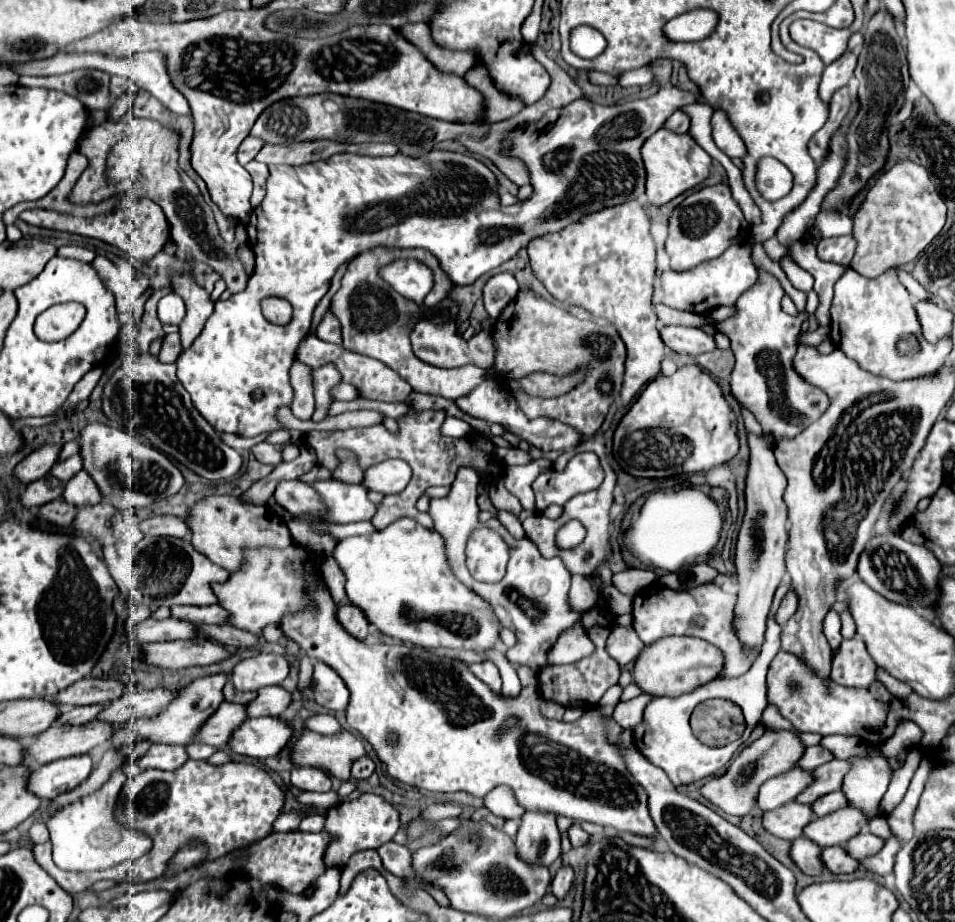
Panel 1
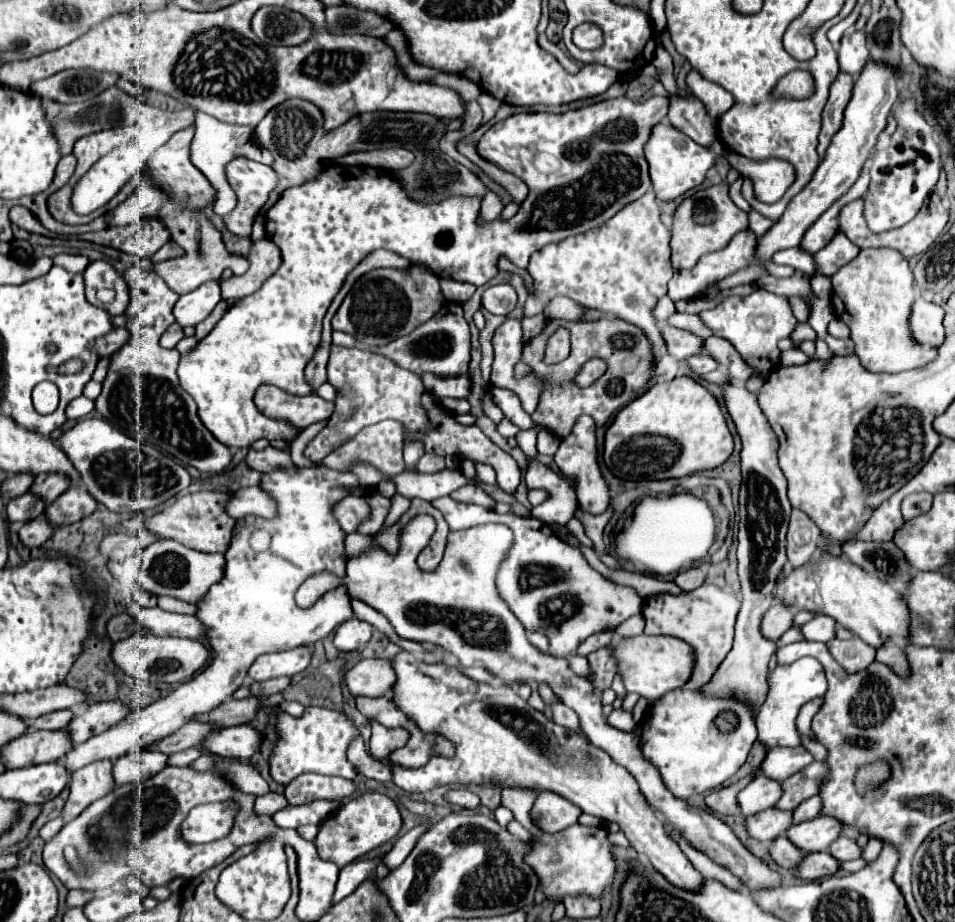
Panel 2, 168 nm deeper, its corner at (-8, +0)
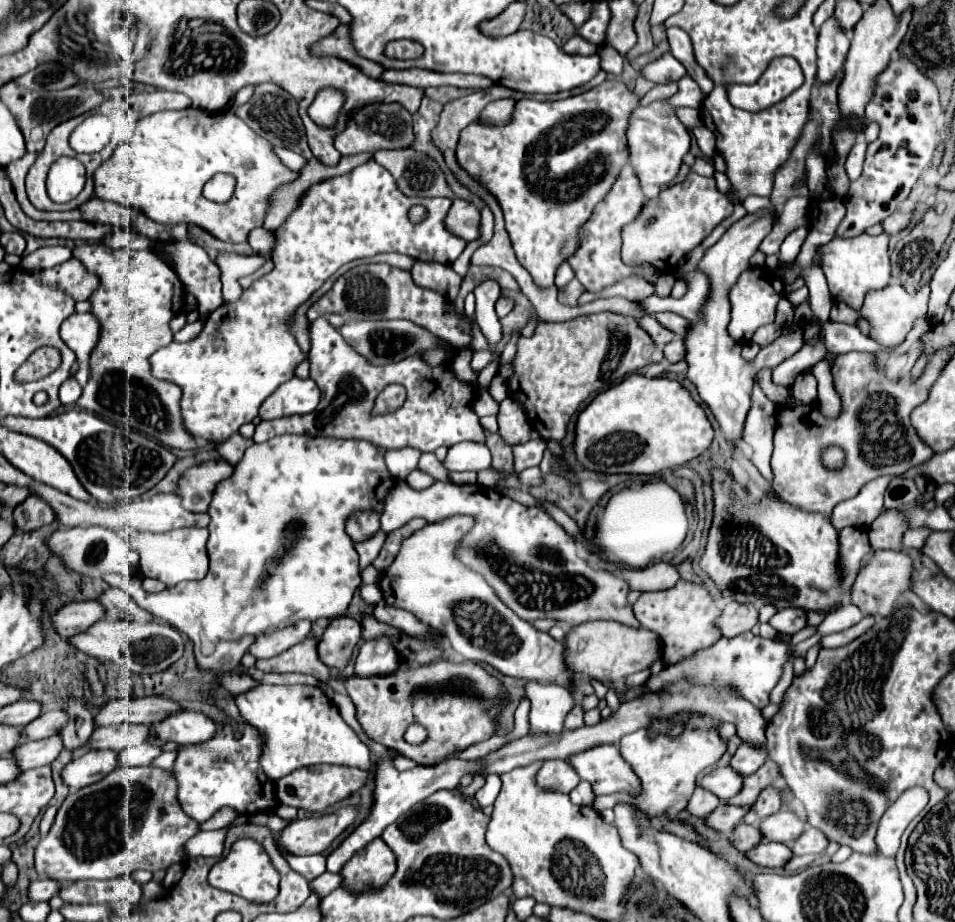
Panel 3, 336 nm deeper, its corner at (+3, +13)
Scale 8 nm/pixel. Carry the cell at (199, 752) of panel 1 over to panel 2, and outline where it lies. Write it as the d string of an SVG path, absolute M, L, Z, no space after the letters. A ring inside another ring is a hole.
M189 748L189 750L183 750L183 752L171 754L171 758L167 760L167 766L189 766L199 756L201 756L201 750Z

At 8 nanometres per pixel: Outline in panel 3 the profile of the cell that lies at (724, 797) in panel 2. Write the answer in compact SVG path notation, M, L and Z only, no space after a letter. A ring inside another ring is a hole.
M700 785L694 789L694 795L690 797L688 801L688 811L692 815L698 815L698 817L706 817L708 813L712 813L716 807L718 807L720 799L714 795L714 793L708 793L706 789L700 789Z

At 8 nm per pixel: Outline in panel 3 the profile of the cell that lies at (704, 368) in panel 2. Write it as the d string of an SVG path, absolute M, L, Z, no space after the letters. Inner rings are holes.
M676 337L674 341L670 341L666 347L664 347L664 357L668 363L678 363L684 359L684 339L682 337Z

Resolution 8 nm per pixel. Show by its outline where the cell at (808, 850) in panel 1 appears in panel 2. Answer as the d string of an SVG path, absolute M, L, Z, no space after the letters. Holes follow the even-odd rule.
M777 836L771 844L769 844L769 854L775 860L777 866L793 870L795 862L799 862L799 858L803 856L801 850L795 850L795 846L791 846L791 842L787 842L785 836Z

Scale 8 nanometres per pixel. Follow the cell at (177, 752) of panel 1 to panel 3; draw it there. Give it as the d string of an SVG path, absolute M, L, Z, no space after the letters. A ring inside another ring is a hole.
M90 749L82 757L66 765L62 777L70 789L82 789L106 777L106 773L120 767L120 753L112 749Z

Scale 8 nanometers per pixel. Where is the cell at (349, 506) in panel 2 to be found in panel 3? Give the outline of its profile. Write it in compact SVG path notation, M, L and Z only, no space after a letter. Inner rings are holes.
M352 513L352 517L348 517L348 535L354 541L362 541L366 537L370 537L372 533L376 533L380 529L380 513Z

